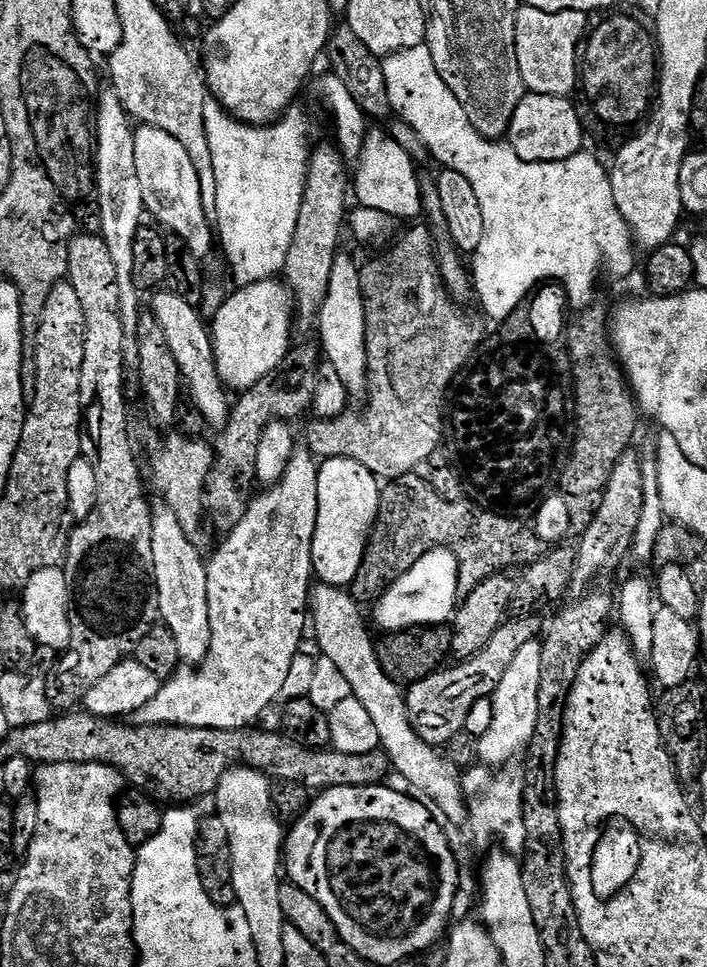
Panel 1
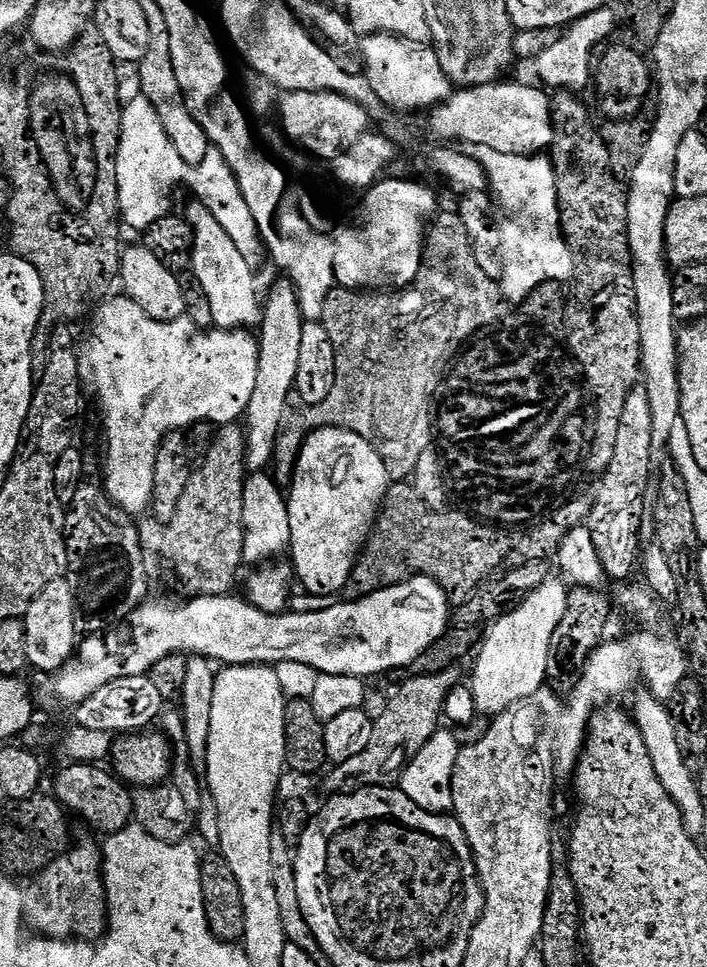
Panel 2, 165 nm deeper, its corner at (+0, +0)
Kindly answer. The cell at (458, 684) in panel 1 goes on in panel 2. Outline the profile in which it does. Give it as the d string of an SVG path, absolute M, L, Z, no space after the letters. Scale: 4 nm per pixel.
M452 665L444 671L434 675L420 675L408 679L404 684L399 685L396 694L389 700L383 708L380 716L373 719L369 745L362 750L357 757L350 758L349 761L335 765L323 777L324 786L329 791L329 795L348 795L352 792L360 792L366 788L391 787L395 785L404 772L408 762L422 750L422 746L439 731L445 700L449 696L449 691L456 688L462 682L460 676L461 669L457 665Z

